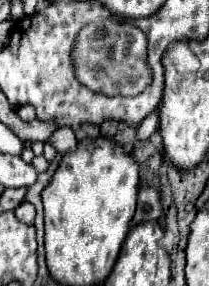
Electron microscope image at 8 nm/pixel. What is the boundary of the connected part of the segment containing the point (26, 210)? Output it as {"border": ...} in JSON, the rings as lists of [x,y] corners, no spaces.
{"border":[[[22,202],[22,206],[16,208],[16,218],[20,222],[30,222],[32,224],[34,216],[36,216],[36,212],[34,212],[34,206],[30,202]]]}

